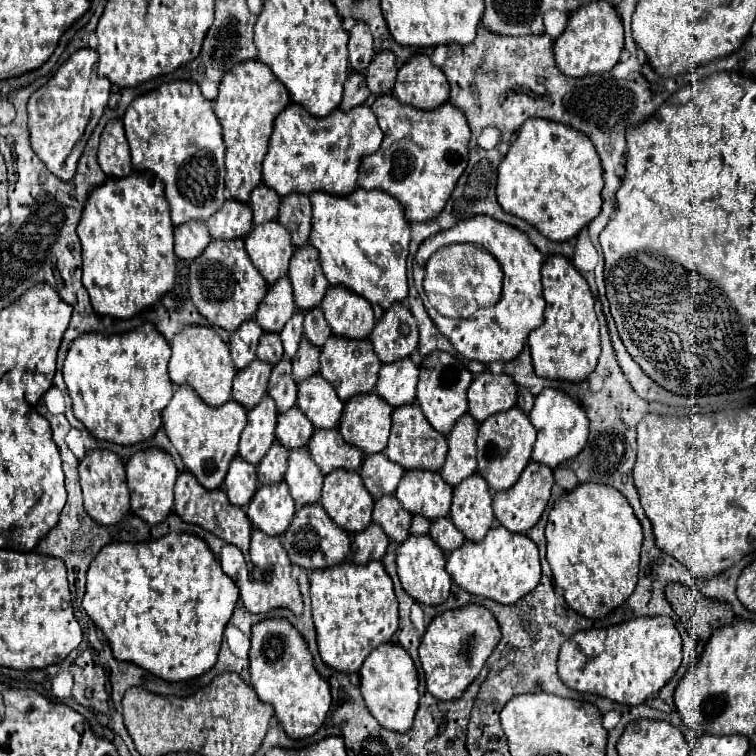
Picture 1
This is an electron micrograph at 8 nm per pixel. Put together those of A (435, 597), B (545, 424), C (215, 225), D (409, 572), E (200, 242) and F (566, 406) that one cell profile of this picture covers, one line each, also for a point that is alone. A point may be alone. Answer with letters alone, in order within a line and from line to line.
A D
B F
C
E

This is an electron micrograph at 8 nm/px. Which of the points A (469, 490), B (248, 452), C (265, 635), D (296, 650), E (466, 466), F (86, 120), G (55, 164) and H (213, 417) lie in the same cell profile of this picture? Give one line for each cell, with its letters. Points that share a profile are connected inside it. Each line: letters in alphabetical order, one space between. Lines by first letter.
A
B
C D
E
F G
H

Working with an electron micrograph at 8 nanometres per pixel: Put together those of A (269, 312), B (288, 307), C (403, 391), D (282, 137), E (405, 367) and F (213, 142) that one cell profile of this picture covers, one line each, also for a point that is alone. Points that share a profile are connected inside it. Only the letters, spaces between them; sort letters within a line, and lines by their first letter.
A B
C E
D
F

